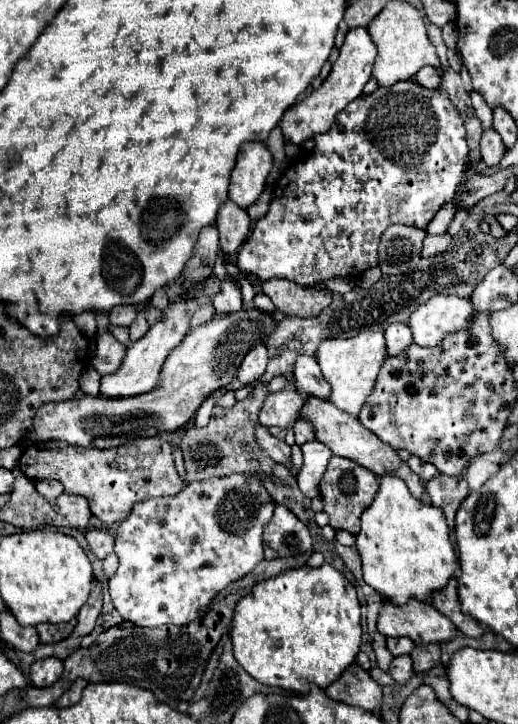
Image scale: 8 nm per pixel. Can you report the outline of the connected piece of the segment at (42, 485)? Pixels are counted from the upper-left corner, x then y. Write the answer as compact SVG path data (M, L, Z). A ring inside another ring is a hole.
M42 479L42 481L36 481L34 485L36 485L38 493L44 495L46 499L56 499L58 495L64 493L62 483L58 483L58 481L54 481L54 479Z

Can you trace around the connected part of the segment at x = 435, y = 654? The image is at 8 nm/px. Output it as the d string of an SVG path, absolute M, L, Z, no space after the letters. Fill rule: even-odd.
M414 645L410 657L414 661L414 671L424 673L424 671L430 671L438 663L440 647L438 645Z

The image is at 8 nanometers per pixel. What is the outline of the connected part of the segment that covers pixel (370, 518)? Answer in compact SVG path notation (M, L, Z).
M392 475L380 477L372 505L362 513L362 531L356 535L356 549L362 557L364 581L394 603L406 603L412 597L426 601L458 569L442 509L412 497L406 483Z

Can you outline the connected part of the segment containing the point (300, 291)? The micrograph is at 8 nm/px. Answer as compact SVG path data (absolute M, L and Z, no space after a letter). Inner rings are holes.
M274 277L262 283L262 291L272 299L278 311L284 315L318 315L332 303L332 291L318 287L302 287L286 279Z

